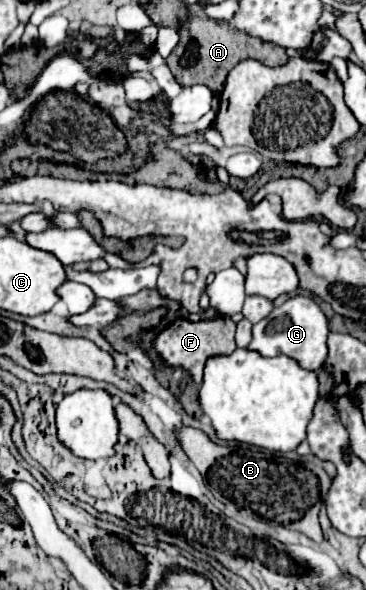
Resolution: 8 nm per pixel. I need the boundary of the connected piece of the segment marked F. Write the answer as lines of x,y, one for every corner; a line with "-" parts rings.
217,316
215,320
175,320
155,338
155,348
169,366
183,366
191,372
197,386
203,384
205,362
213,356
229,356
235,350
235,322
229,316

